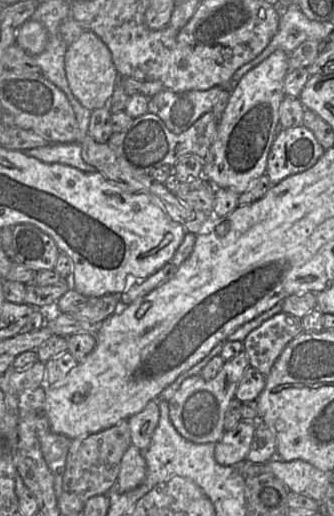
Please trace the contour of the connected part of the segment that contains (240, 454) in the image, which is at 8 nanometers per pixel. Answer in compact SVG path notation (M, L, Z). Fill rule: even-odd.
M242 420L234 429L226 431L223 437L215 445L214 457L222 466L238 466L246 460L251 449L251 443L256 431L256 421Z

